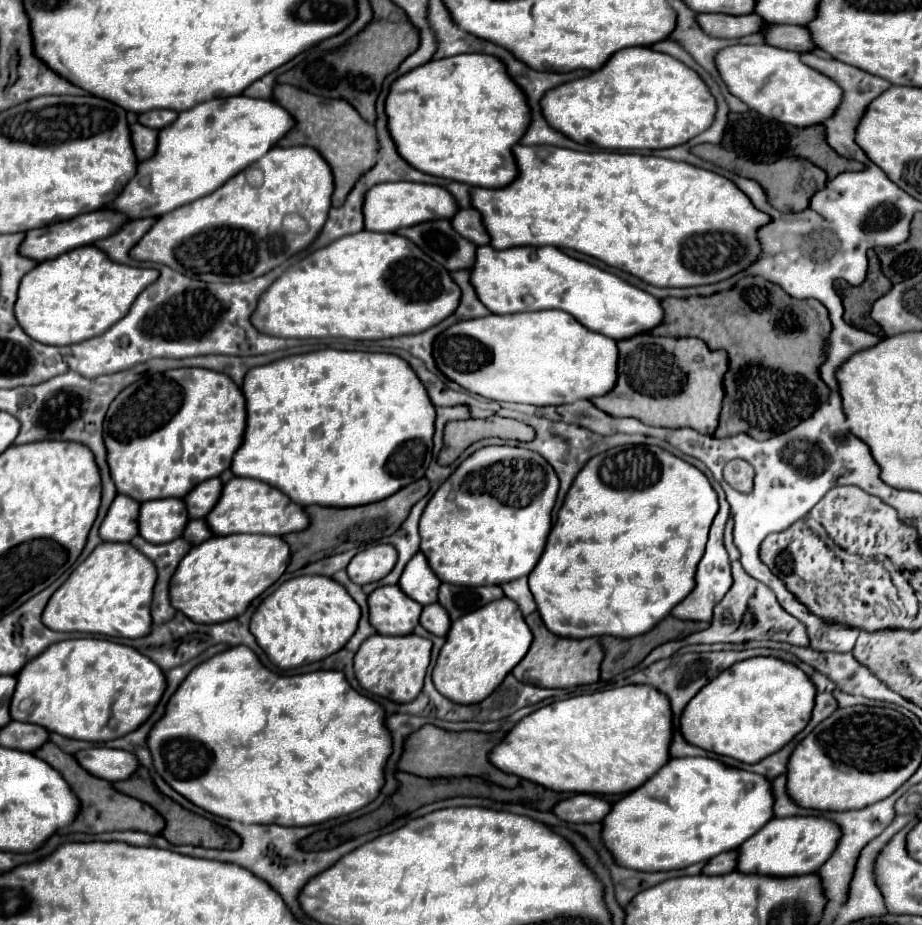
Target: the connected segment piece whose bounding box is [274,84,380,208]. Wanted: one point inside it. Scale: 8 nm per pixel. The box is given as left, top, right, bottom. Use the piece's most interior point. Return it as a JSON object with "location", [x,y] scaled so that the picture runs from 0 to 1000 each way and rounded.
{"location":[379,156]}

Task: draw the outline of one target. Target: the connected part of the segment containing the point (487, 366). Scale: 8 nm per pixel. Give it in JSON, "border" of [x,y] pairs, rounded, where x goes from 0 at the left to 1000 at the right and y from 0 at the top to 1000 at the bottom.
{"border":[[[610,335],[501,346],[473,365],[471,389],[482,406],[514,426],[579,439],[607,439],[655,428],[670,406],[668,368],[633,355]]]}

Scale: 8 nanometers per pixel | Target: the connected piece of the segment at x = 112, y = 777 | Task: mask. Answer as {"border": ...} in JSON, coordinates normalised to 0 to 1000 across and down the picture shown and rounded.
{"border":[[[124,809],[87,811],[82,815],[82,822],[98,837],[113,841],[117,845],[137,843],[139,839],[145,837],[145,830],[152,828],[150,822],[145,822],[145,815],[141,815],[137,811],[124,811]]]}

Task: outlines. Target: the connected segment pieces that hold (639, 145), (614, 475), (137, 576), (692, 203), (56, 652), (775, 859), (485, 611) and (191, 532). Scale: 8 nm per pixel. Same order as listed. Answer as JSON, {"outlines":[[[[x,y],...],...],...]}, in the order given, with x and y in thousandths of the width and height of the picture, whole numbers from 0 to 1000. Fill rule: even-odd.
{"outlines":[[[[690,50],[666,58],[657,74],[592,99],[588,121],[599,138],[629,156],[642,154],[655,162],[716,162],[744,156],[768,141],[777,125],[777,106],[742,67]]],[[[698,480],[670,482],[664,486],[657,486],[655,491],[640,495],[638,502],[631,506],[631,510],[627,510],[627,515],[623,517],[623,521],[614,534],[614,541],[605,554],[605,562],[603,562],[601,571],[597,573],[592,592],[590,592],[584,610],[579,612],[579,616],[573,621],[575,623],[575,640],[579,642],[588,672],[603,688],[616,688],[616,690],[664,688],[664,685],[668,685],[670,690],[688,690],[688,688],[705,683],[716,670],[720,670],[727,664],[731,653],[740,651],[751,640],[753,618],[755,618],[755,612],[764,599],[768,573],[770,573],[770,566],[772,566],[777,554],[779,554],[779,538],[777,538],[777,532],[772,530],[768,517],[757,506],[738,497],[735,493],[727,491],[725,486],[720,486],[716,482],[698,482]]],[[[111,586],[56,642],[48,657],[46,672],[61,683],[154,690],[165,679],[163,651],[167,629],[169,614],[154,597],[141,588]]],[[[562,156],[557,160],[557,169],[562,175],[562,192],[551,199],[549,203],[512,203],[512,223],[521,227],[525,234],[525,244],[531,251],[534,266],[538,270],[560,268],[560,266],[605,266],[605,268],[618,268],[638,277],[644,277],[653,281],[655,285],[670,290],[675,294],[681,294],[707,309],[716,311],[748,311],[748,309],[764,309],[764,307],[777,307],[783,305],[805,292],[809,292],[818,281],[822,281],[822,272],[826,270],[826,264],[822,259],[822,246],[835,242],[835,234],[831,229],[824,229],[813,221],[813,214],[785,190],[755,182],[746,175],[731,175],[714,169],[694,169],[694,166],[672,166],[672,164],[625,164],[614,162],[605,158],[566,158]]],[[[104,690],[61,694],[50,707],[33,714],[17,733],[20,742],[11,763],[13,778],[41,783],[93,802],[117,802],[145,791],[167,772],[180,746],[178,726],[161,709],[141,698]],[[26,757],[33,757],[30,768],[22,768]]],[[[859,882],[835,886],[822,904],[816,904],[800,917],[800,938],[809,945],[831,945],[831,947],[866,947],[879,945],[892,938],[896,930],[905,923],[913,897],[898,884],[892,882]]],[[[553,646],[536,649],[518,662],[510,662],[490,672],[484,696],[477,703],[469,726],[473,746],[490,759],[516,761],[536,748],[549,729],[570,709],[577,696],[577,683],[568,672],[562,653]]],[[[206,562],[206,566],[202,569],[202,575],[197,577],[200,584],[206,584],[206,588],[217,588],[223,582],[228,582],[228,571],[223,569],[223,562]]]]}

